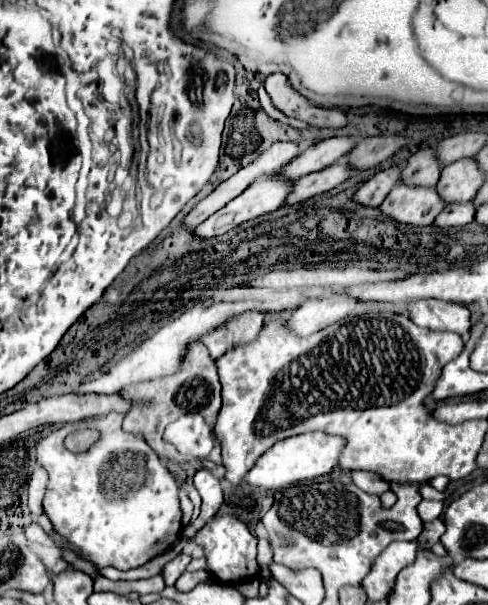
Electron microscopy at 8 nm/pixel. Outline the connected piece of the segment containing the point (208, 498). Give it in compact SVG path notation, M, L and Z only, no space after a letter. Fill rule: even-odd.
M199 469L195 473L195 477L193 477L193 483L195 483L195 489L199 491L199 495L201 495L201 513L199 513L197 521L193 521L187 527L183 527L183 537L189 537L189 539L217 513L217 509L223 503L221 483L211 471Z

